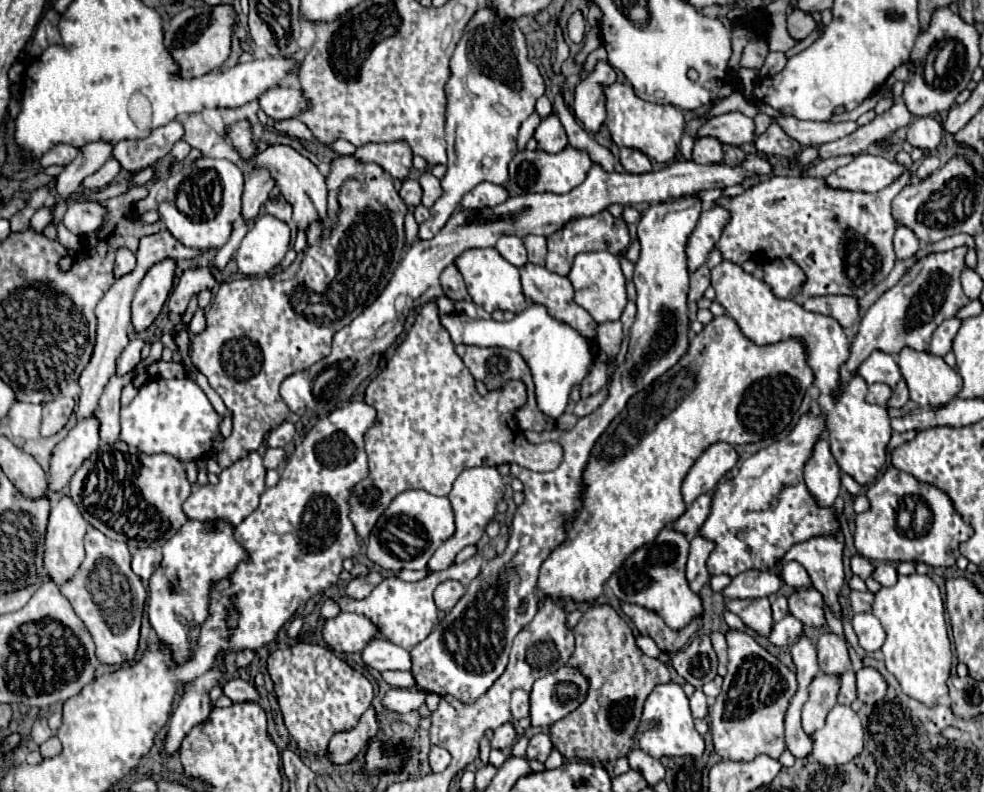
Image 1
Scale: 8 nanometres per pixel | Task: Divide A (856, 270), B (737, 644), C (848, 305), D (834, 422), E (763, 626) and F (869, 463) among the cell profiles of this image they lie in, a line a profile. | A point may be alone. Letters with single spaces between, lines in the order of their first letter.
A
B
C
D F
E

